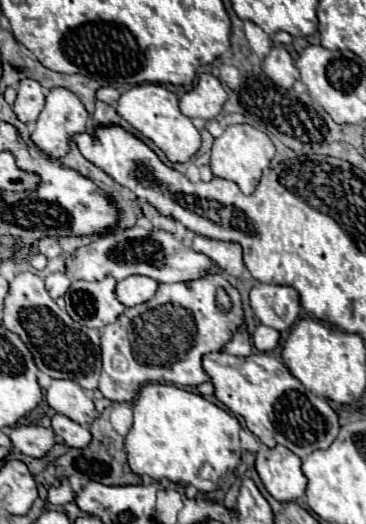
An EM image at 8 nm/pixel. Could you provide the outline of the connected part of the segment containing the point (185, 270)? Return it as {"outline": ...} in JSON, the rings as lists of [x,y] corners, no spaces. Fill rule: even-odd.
{"outline":[[[141,226],[105,236],[85,248],[79,248],[73,256],[67,260],[67,272],[73,278],[83,280],[103,280],[105,276],[113,276],[115,280],[127,278],[131,274],[143,274],[157,282],[187,282],[193,278],[199,278],[205,272],[217,272],[217,266],[209,262],[203,254],[197,254],[195,250],[187,248],[181,240],[177,240],[173,234],[163,230],[143,230]]]}

